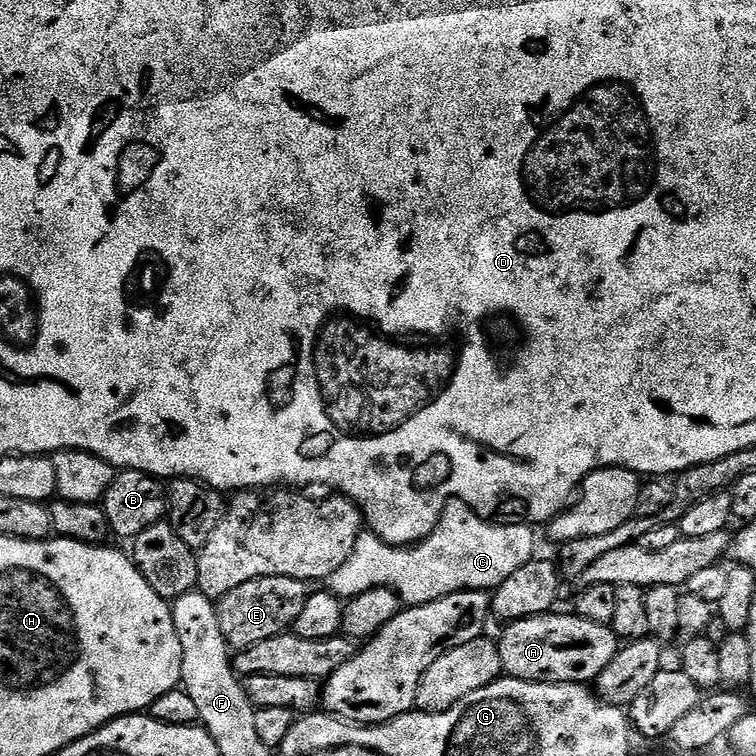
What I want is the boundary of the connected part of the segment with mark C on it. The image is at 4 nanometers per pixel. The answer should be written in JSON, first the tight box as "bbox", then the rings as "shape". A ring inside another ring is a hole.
{"bbox":[326,498,537,606],"shape":[[[453,498],[445,503],[436,529],[419,544],[388,544],[371,530],[361,531],[351,554],[327,577],[326,588],[341,598],[360,594],[362,590],[370,588],[392,588],[408,606],[441,600],[444,596],[464,592],[468,588],[495,590],[502,582],[506,582],[506,578],[510,578],[510,574],[514,574],[514,570],[518,570],[518,566],[526,566],[526,562],[537,555],[536,536],[531,531],[535,532],[524,522],[493,522],[481,516],[471,503]]]}

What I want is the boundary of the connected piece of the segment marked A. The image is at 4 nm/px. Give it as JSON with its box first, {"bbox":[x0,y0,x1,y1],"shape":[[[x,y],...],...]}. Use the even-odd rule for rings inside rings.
{"bbox":[498,614,618,684],"shape":[[[545,614],[522,618],[511,621],[505,627],[508,629],[498,636],[498,643],[500,666],[507,675],[515,676],[518,680],[535,680],[537,684],[588,684],[602,675],[606,666],[610,666],[610,662],[616,657],[618,651],[618,637],[609,625],[590,622],[575,614],[556,615]]]}

